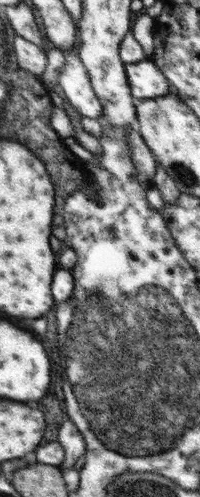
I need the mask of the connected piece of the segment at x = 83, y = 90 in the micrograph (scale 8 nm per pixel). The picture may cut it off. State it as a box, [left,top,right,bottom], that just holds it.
[59,31,103,119]

